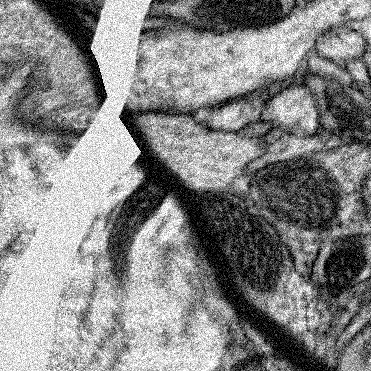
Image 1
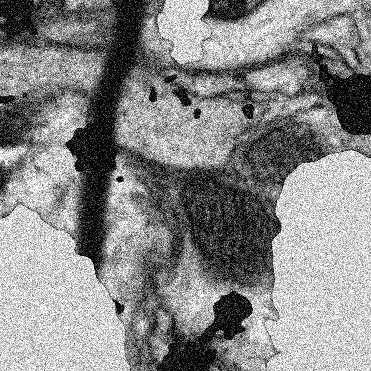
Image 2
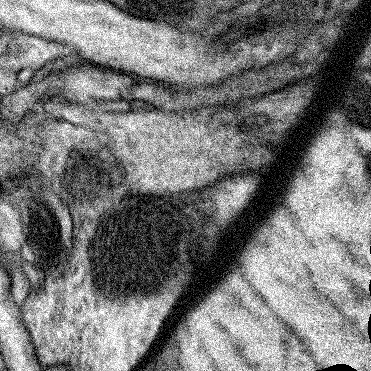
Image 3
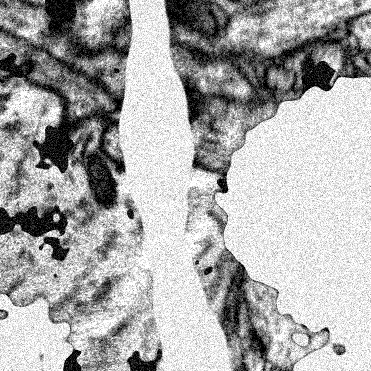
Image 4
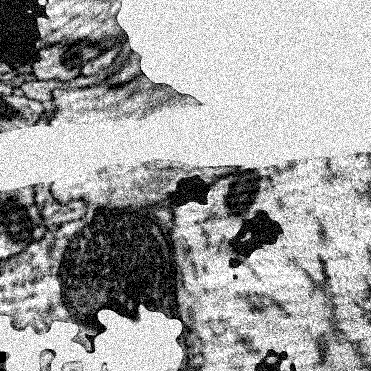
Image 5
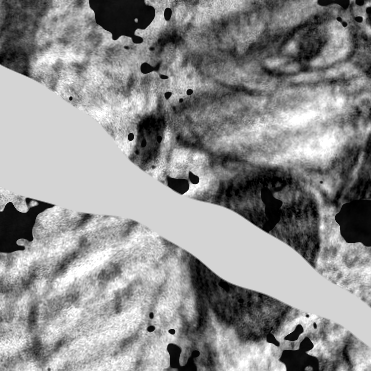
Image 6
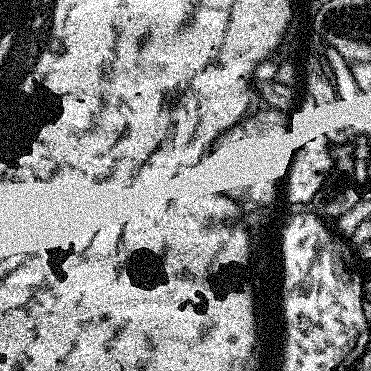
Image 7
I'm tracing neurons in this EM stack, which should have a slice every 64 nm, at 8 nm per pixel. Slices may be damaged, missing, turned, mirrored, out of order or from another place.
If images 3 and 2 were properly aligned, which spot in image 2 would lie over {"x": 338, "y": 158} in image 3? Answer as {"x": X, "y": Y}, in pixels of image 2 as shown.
{"x": 36, "y": 176}

